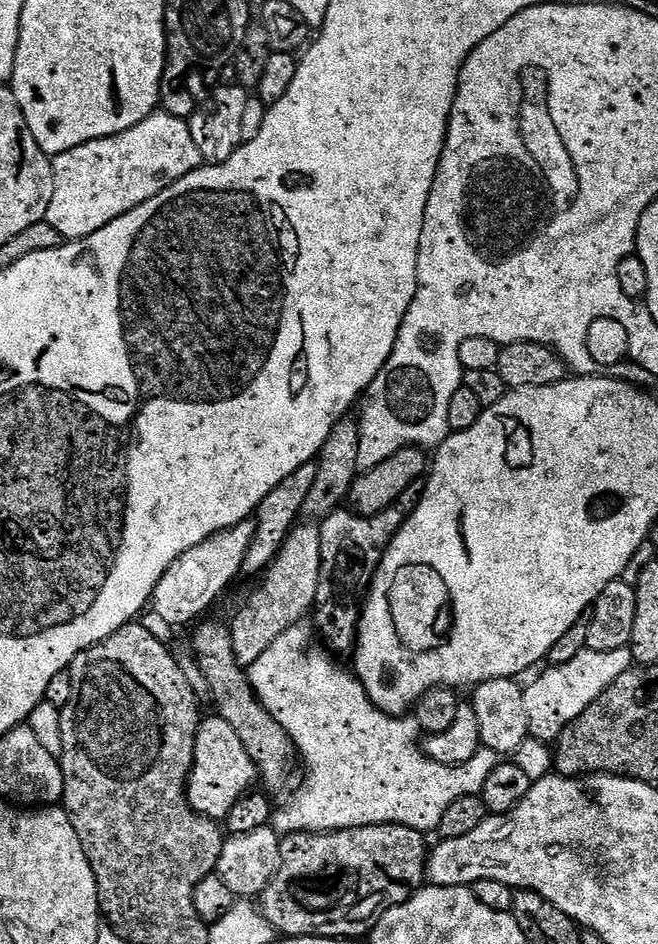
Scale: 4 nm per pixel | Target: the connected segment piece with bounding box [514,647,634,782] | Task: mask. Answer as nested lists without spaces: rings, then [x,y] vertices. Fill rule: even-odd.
[[[627,647],[622,650],[587,650],[580,657],[578,666],[545,667],[545,672],[532,685],[524,688],[526,722],[531,738],[525,740],[522,747],[514,753],[515,764],[522,766],[522,770],[526,770],[526,774],[533,782],[549,775],[554,768],[553,761],[549,757],[547,760],[546,757],[540,756],[544,748],[536,740],[555,742],[562,734],[562,730],[566,730],[566,726],[570,726],[570,722],[574,722],[574,718],[578,718],[582,710],[586,710],[603,694],[606,686],[614,682],[614,678],[619,678],[626,669],[633,667],[633,664],[631,649]],[[612,660],[616,660],[616,666],[608,668]]]

